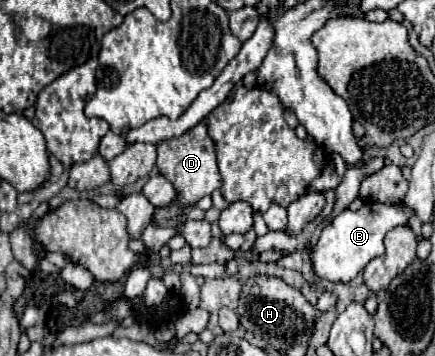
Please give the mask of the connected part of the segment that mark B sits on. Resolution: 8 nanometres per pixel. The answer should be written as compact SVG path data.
M366 201L366 205L358 211L340 211L332 223L322 231L318 245L312 249L312 265L318 277L328 281L350 281L354 279L370 259L384 253L384 235L398 225L408 225L408 219L414 215L414 209L396 203L372 203Z

